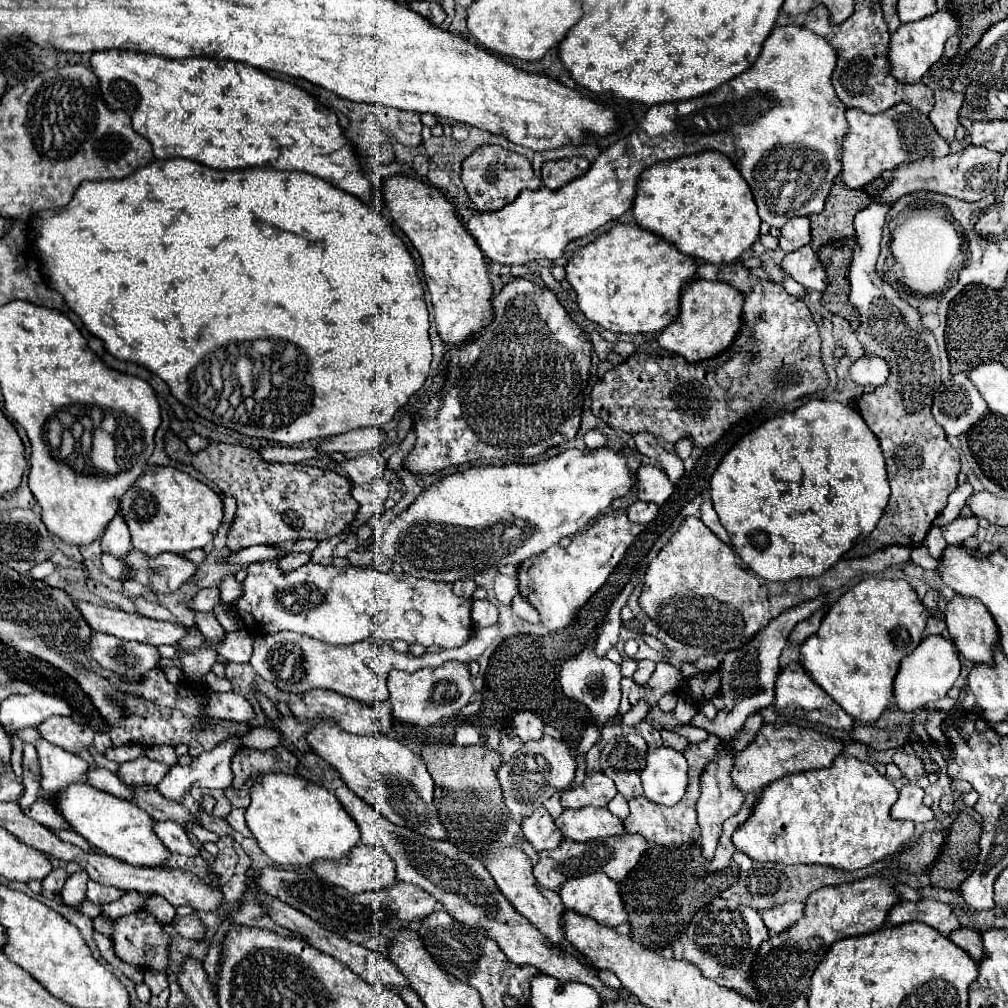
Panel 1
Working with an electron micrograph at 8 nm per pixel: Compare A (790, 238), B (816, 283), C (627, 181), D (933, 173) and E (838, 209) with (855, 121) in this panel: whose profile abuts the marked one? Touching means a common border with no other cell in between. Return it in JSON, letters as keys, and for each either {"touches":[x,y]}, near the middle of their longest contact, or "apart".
{"A":"apart","B":"apart","C":{"touches":[842,141]},"D":{"touches":[918,159]},"E":{"touches":[858,187]}}

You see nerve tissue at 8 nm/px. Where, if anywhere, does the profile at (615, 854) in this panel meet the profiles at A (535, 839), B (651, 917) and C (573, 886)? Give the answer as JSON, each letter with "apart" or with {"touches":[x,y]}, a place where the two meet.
{"A":{"touches":[553,848]},"B":{"touches":[637,864]},"C":{"touches":[589,874]}}

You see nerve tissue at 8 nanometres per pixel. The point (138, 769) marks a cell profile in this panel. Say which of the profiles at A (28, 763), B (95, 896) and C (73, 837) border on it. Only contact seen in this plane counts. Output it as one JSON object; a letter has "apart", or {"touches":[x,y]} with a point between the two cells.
{"A":"apart","B":"apart","C":"apart"}

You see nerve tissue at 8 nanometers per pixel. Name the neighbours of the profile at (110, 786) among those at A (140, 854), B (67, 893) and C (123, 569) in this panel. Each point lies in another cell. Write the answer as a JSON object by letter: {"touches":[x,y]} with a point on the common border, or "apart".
{"A":{"touches":[111,794]},"B":"apart","C":"apart"}

